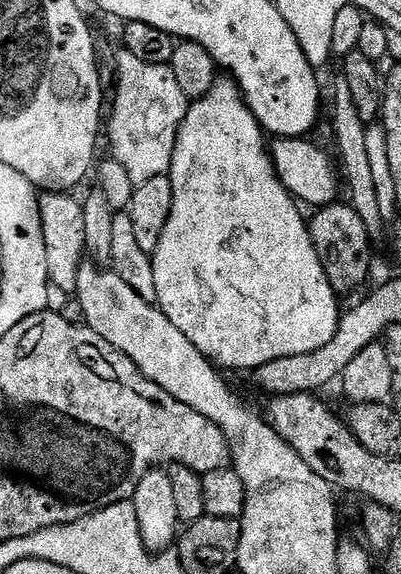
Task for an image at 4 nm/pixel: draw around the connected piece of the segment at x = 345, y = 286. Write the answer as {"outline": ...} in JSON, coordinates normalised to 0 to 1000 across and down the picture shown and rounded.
{"outline":[[[833,354],[793,362],[771,385],[771,408],[786,423],[786,437],[810,467],[815,486],[833,510],[880,510],[920,483],[920,460],[930,441],[920,436],[925,415],[905,382],[880,366],[878,355]]]}

